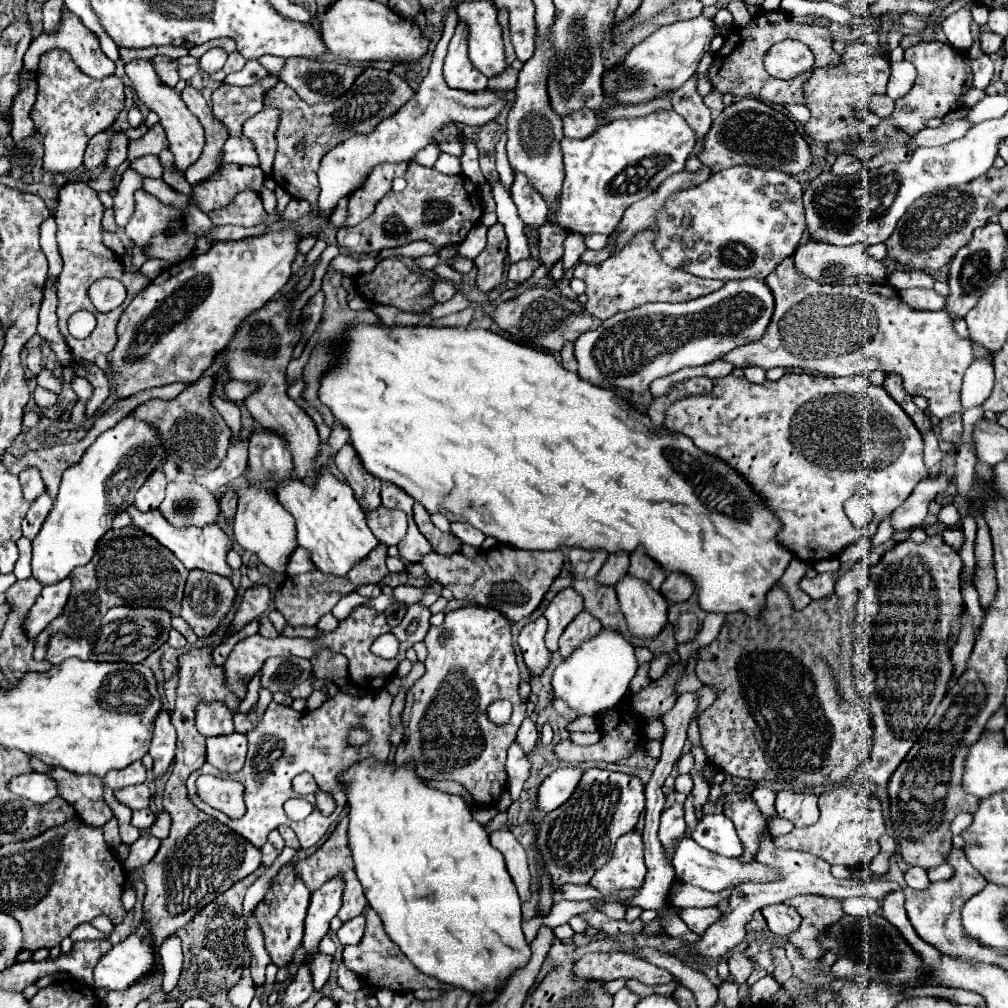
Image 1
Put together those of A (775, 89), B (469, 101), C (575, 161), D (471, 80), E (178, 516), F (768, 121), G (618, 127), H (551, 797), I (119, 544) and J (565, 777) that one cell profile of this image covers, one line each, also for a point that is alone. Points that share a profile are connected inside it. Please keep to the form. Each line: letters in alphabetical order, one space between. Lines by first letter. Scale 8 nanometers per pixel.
A
B
C G
D
E
F
H J
I

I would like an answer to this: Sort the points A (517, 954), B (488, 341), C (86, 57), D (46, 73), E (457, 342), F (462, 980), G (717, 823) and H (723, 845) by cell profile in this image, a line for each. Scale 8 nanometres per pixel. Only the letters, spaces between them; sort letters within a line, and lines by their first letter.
A F
B E
C
D
G H

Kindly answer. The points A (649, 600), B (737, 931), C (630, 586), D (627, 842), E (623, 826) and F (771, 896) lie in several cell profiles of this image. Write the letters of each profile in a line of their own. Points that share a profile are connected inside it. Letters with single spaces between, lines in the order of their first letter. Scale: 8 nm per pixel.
A C
B F
D
E

